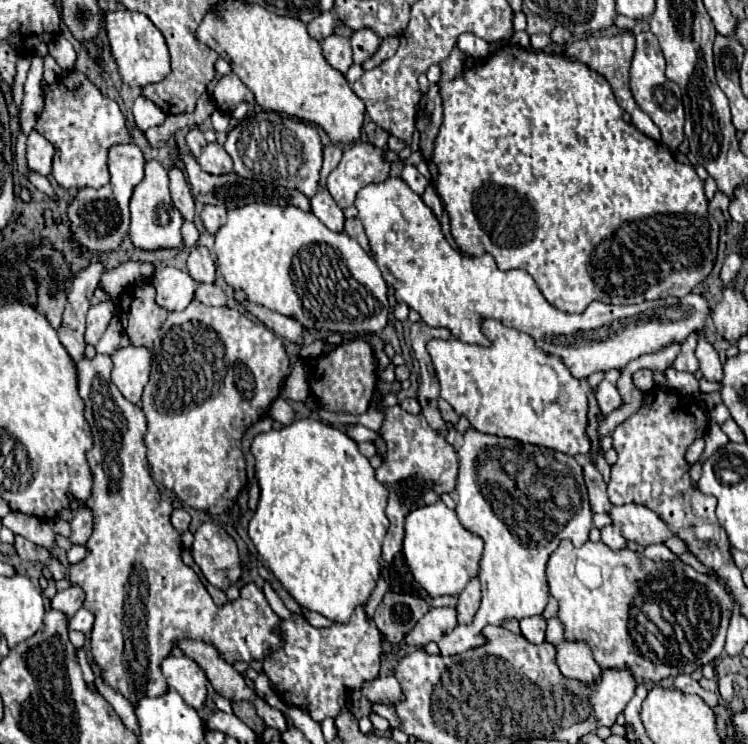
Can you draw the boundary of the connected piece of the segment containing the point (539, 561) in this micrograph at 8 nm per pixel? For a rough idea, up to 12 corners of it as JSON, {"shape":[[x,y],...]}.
{"shape":[[468,428],[456,514],[484,540],[482,628],[542,614],[562,538],[592,528],[582,466]]}

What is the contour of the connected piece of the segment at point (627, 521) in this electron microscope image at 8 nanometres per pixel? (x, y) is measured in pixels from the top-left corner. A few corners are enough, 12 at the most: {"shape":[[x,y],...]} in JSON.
{"shape":[[612,506],[608,516],[626,540],[642,546],[672,536],[656,512]]}

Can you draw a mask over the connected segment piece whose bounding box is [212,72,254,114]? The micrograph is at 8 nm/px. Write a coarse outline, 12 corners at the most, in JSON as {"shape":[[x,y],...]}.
{"shape":[[232,72],[212,92],[218,110],[232,114],[240,102],[254,104],[252,92]]}

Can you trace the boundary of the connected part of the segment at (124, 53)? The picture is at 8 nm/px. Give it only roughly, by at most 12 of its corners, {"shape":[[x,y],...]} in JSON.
{"shape":[[140,12],[106,14],[122,82],[146,86],[170,72],[162,32]]}

